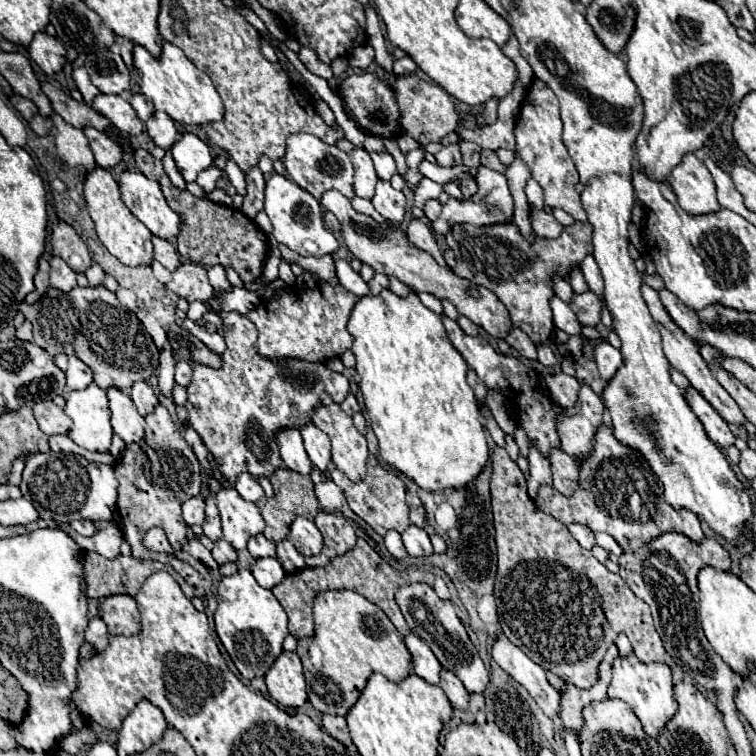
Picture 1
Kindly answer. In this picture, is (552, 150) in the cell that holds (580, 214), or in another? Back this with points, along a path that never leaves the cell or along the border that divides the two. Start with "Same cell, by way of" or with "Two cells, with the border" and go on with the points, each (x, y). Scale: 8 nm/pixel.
Same cell, by way of (558, 183)

